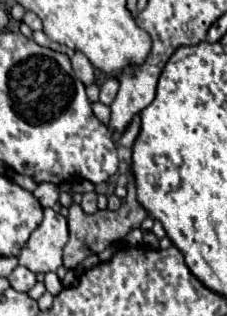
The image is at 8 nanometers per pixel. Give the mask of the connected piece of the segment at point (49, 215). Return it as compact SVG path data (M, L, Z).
M44 209L42 223L32 231L18 257L32 273L56 271L62 265L62 249L68 241L66 219L54 209Z

